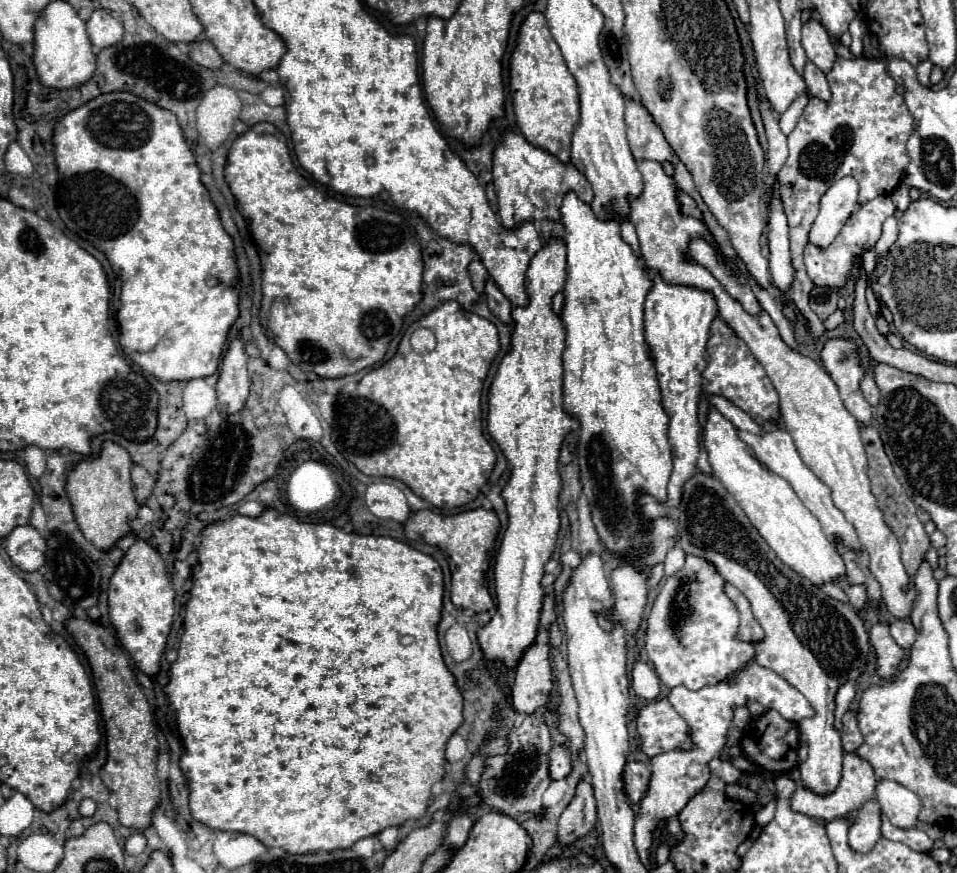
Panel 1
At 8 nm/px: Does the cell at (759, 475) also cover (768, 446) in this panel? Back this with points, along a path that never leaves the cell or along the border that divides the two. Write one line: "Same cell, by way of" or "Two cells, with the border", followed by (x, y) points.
Two cells, with the border (723, 416), (733, 423), (739, 438), (753, 449), (757, 460), (764, 464), (771, 472), (777, 474), (777, 476), (787, 480), (805, 506)

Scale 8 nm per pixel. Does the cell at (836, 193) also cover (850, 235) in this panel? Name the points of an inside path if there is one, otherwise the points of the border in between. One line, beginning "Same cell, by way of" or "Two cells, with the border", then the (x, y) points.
Two cells, with the border (808, 243), (819, 248), (828, 248), (843, 229), (851, 214), (856, 212), (859, 205)

